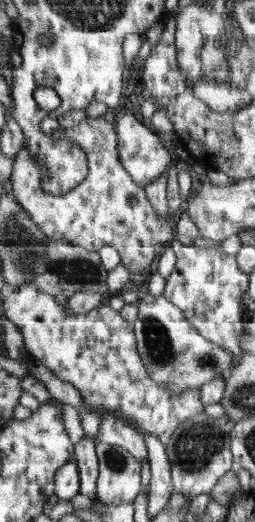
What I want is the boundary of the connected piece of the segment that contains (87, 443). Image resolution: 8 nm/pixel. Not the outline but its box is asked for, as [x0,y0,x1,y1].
[75,437,99,501]

